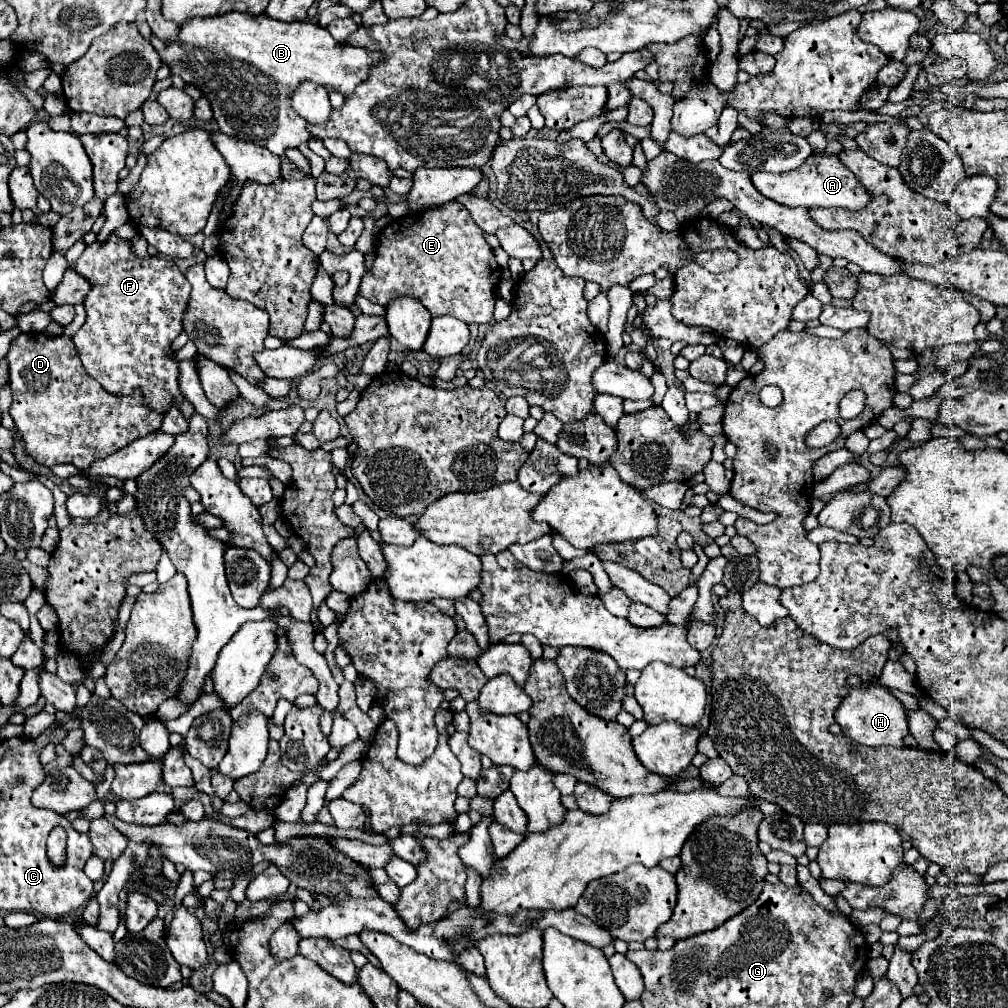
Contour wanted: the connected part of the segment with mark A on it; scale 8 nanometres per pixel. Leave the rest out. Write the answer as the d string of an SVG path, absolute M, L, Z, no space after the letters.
M812 153L808 163L796 171L788 173L754 173L754 187L768 199L788 205L788 207L846 207L858 209L868 205L868 193L860 187L860 181L836 159L836 155L826 157L822 153Z

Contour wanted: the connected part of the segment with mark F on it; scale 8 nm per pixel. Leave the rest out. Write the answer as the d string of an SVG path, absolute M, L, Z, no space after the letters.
M112 233L106 243L94 241L92 245L88 245L80 255L80 259L72 265L72 269L84 275L86 279L90 279L94 285L84 301L86 315L88 315L86 323L72 337L80 351L80 359L88 375L94 377L106 391L116 395L130 395L136 387L140 387L146 403L154 411L166 413L172 401L176 401L180 411L186 417L192 417L194 409L180 395L178 389L178 361L170 353L170 343L182 331L182 315L186 311L188 293L190 293L190 283L186 281L178 265L166 257L138 259L130 249L130 241L124 241Z

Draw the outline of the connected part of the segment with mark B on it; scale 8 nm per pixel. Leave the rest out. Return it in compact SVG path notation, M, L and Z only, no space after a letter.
M230 11L226 15L210 19L188 19L184 25L180 25L180 33L174 43L164 43L164 39L158 39L156 35L150 37L150 43L158 51L160 61L168 65L170 75L176 75L178 71L184 83L196 87L202 95L210 99L214 119L224 133L244 141L260 143L262 147L276 149L278 157L284 157L284 151L288 147L298 147L302 141L312 139L304 119L291 106L292 91L298 87L300 79L308 79L326 89L348 95L368 77L372 63L378 63L382 59L380 53L370 53L338 43L324 27L312 21L284 23L268 19L268 15L246 15L238 11Z

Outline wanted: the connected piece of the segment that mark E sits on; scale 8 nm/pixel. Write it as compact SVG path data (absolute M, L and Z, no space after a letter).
M450 201L442 205L436 211L424 211L414 215L404 215L398 219L392 219L380 233L376 243L376 259L370 269L362 275L362 283L358 293L372 303L386 305L392 297L416 297L430 313L432 317L438 315L452 315L464 323L476 323L476 325L488 325L494 321L494 289L496 283L500 283L500 267L494 259L492 247L484 241L482 229L472 221L470 213L458 205L456 201Z

